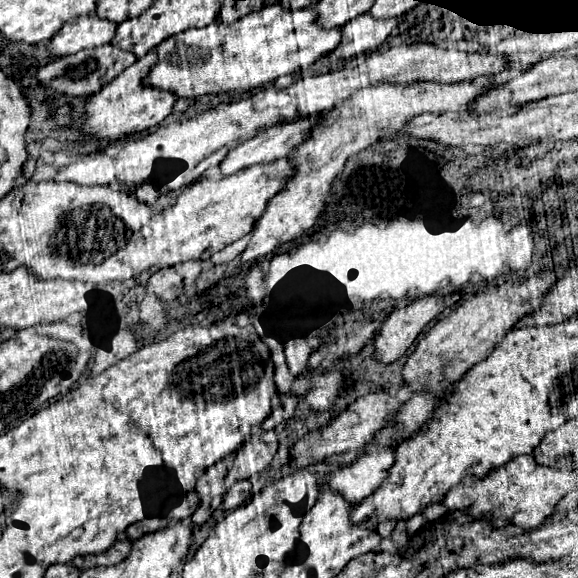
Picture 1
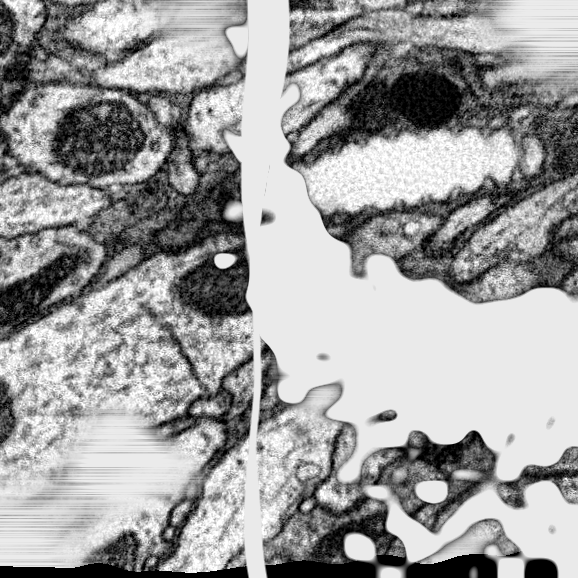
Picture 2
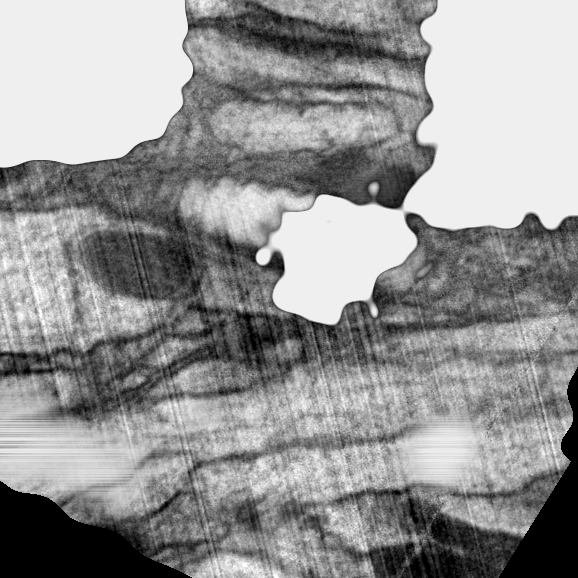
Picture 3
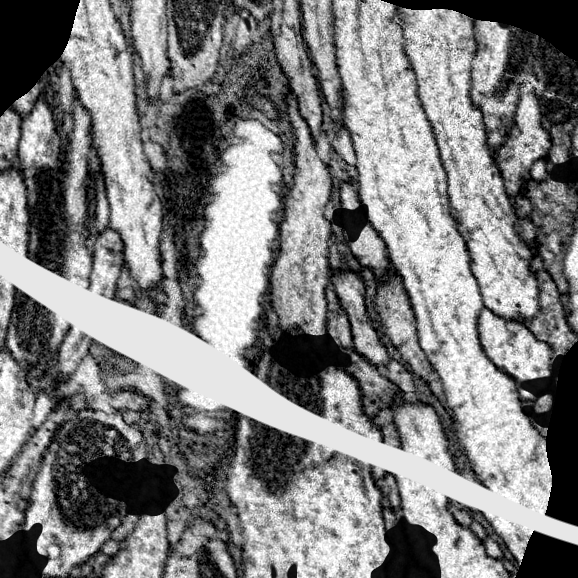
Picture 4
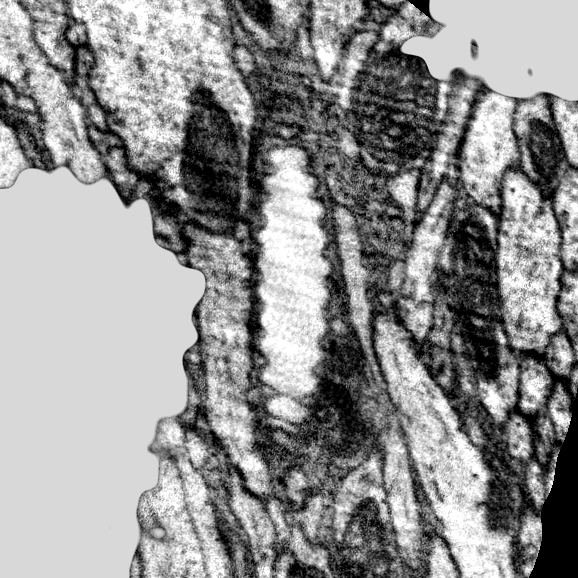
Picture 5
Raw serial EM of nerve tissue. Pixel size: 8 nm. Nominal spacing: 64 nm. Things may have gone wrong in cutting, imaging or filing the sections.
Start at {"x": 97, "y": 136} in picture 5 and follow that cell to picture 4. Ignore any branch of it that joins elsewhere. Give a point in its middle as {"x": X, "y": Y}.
{"x": 390, "y": 491}

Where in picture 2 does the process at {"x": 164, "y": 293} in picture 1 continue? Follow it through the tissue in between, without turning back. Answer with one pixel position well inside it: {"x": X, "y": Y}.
{"x": 184, "y": 177}

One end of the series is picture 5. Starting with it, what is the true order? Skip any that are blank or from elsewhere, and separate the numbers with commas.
5, 4, 3, 2, 1

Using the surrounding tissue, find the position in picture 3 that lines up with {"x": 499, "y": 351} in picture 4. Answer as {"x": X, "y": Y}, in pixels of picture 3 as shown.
{"x": 146, "y": 474}

